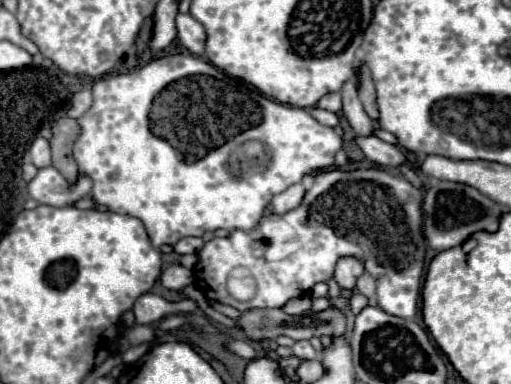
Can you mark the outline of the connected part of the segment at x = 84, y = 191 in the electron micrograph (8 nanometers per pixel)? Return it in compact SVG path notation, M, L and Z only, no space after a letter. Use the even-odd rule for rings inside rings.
M48 166L38 170L38 174L28 182L28 194L38 204L48 206L68 206L82 196L88 196L92 188L92 180L86 176L78 176L74 184L70 184L56 168Z

